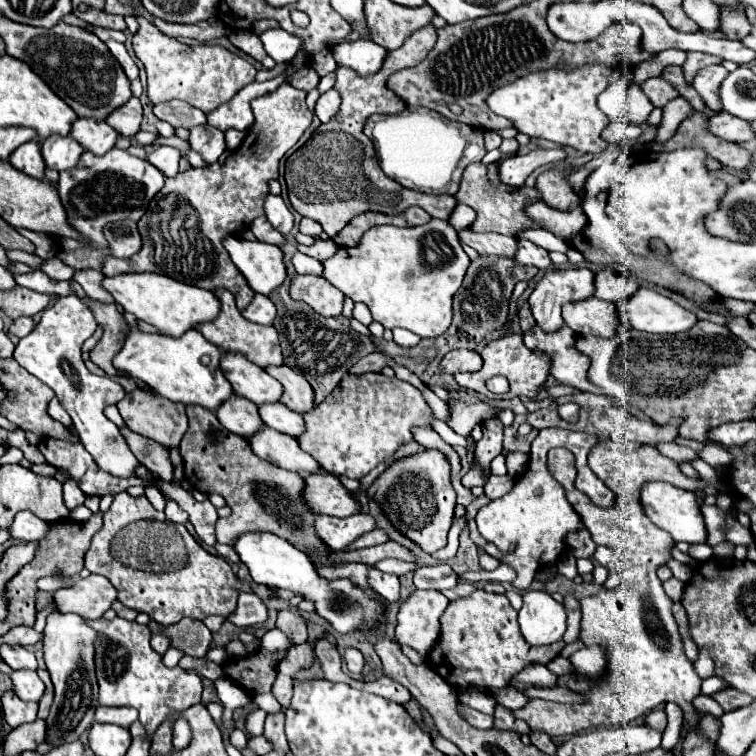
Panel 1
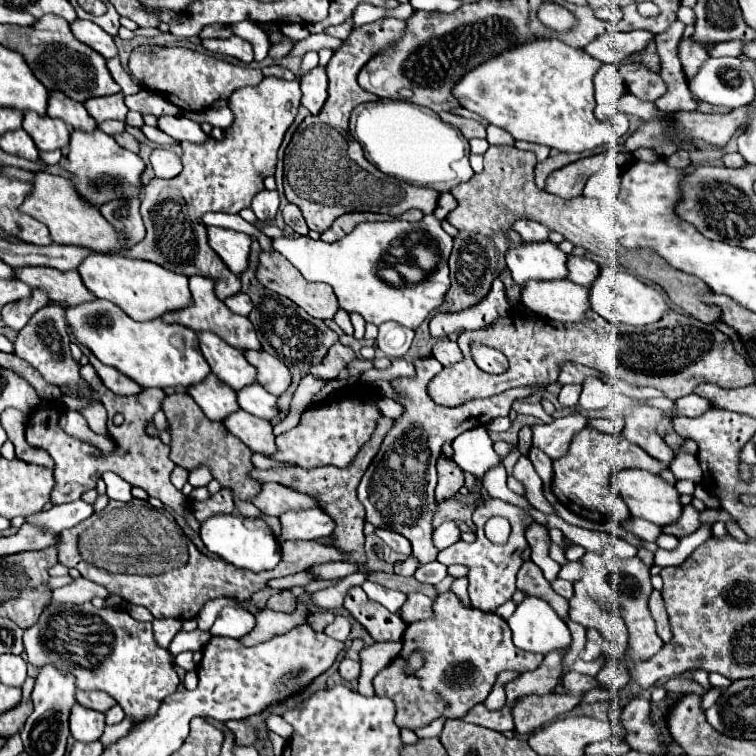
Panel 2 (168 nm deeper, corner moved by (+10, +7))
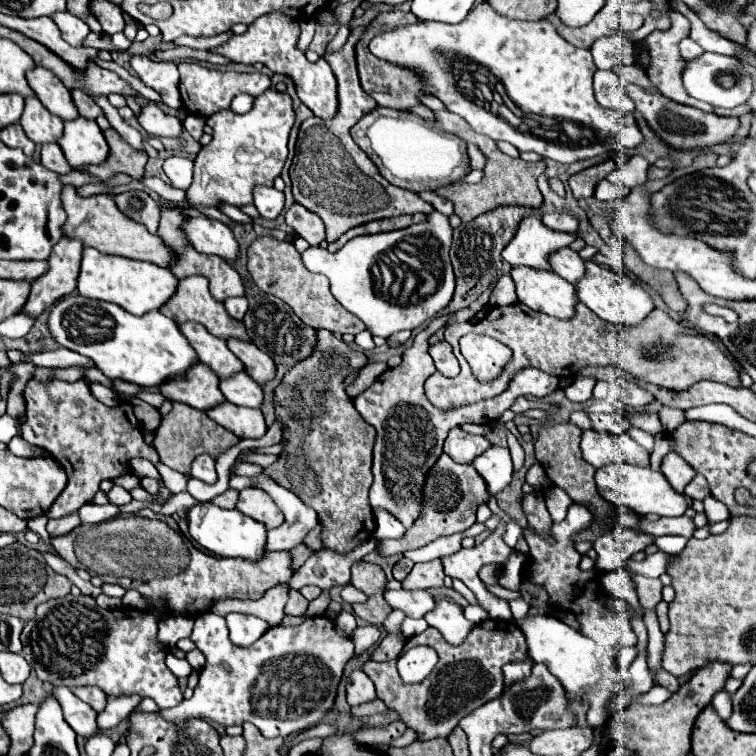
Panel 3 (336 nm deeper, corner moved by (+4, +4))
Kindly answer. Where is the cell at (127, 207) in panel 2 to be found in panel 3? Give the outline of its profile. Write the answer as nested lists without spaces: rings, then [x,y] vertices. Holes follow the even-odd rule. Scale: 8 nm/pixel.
[[[129,191],[115,197],[115,203],[123,215],[147,227],[149,233],[157,231],[159,223],[159,207],[145,191]]]

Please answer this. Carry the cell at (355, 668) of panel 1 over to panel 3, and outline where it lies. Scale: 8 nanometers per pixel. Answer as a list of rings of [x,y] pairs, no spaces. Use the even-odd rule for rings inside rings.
[[[355,669],[347,679],[347,701],[349,705],[359,705],[375,699],[375,687],[363,669]]]

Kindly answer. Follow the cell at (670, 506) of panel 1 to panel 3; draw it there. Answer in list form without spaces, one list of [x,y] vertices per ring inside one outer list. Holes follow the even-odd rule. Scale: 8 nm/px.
[[[617,463],[617,465],[607,465],[603,469],[597,469],[595,481],[597,481],[597,489],[599,489],[601,497],[605,497],[607,501],[611,501],[619,507],[631,509],[637,515],[655,513],[659,517],[679,517],[687,509],[685,497],[681,493],[677,493],[675,489],[671,489],[671,485],[663,477],[663,473],[655,471],[655,469],[643,469],[643,467],[633,467],[627,463]]]

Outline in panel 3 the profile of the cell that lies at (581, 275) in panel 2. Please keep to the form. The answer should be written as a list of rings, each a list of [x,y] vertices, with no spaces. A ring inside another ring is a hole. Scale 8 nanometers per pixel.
[[[559,249],[559,253],[551,255],[551,267],[557,275],[567,279],[569,283],[579,281],[585,275],[585,261],[573,249]]]

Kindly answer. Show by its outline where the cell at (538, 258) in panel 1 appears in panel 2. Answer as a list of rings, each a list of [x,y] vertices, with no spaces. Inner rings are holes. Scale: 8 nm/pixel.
[[[517,220],[513,228],[521,234],[523,242],[545,242],[549,240],[549,234],[551,234],[551,230],[545,224],[533,222],[533,220]]]

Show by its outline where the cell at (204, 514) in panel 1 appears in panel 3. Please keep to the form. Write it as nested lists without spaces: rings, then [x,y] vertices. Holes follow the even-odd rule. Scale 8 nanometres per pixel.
[[[85,379],[75,383],[37,383],[29,381],[25,387],[27,401],[27,419],[21,427],[21,437],[31,445],[47,449],[51,457],[65,469],[67,487],[55,499],[51,509],[47,511],[49,519],[59,519],[75,513],[81,505],[93,501],[95,493],[103,479],[117,479],[131,471],[131,461],[135,457],[149,459],[153,465],[159,463],[159,455],[155,447],[145,443],[139,421],[133,411],[127,417],[123,405],[109,407],[93,397],[91,387]]]

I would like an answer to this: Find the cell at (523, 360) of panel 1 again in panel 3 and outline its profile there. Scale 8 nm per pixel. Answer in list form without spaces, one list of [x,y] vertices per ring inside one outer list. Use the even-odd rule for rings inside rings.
[[[515,303],[509,307],[493,307],[481,321],[477,323],[449,323],[445,327],[445,341],[451,343],[455,357],[459,359],[461,373],[457,377],[441,377],[431,375],[425,383],[425,391],[429,401],[443,411],[451,411],[463,405],[479,403],[503,393],[511,377],[527,367],[541,369],[549,375],[559,379],[573,377],[583,367],[621,367],[631,373],[633,379],[643,383],[653,383],[671,391],[685,391],[691,385],[709,379],[719,381],[729,387],[741,387],[739,379],[739,363],[727,355],[713,335],[701,335],[699,331],[685,327],[683,323],[671,319],[665,311],[655,309],[643,325],[635,327],[621,327],[621,325],[607,325],[587,309],[587,305],[577,303],[577,313],[573,319],[563,321],[549,317],[545,313],[527,309],[527,305]],[[465,333],[483,333],[495,337],[497,341],[505,343],[513,351],[513,361],[505,367],[503,375],[491,383],[481,383],[471,373],[465,357],[459,349],[459,339]]]

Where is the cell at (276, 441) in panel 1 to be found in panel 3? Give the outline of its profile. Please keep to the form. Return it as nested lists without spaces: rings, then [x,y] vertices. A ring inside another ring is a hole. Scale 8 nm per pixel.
[[[225,403],[223,407],[209,409],[207,415],[219,425],[223,425],[227,431],[235,433],[239,439],[261,439],[267,433],[265,417],[259,409],[247,409]]]

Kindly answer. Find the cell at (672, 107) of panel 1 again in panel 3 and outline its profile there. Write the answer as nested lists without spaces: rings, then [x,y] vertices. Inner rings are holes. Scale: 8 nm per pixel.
[[[673,11],[673,13],[671,13],[671,27],[669,27],[665,33],[651,33],[651,35],[645,39],[645,43],[647,43],[647,47],[649,47],[649,55],[651,55],[651,67],[647,69],[647,75],[649,75],[649,79],[659,87],[659,91],[661,91],[665,97],[669,97],[669,99],[673,99],[673,101],[677,101],[677,103],[683,103],[683,105],[701,109],[701,111],[705,111],[705,113],[711,113],[711,111],[713,111],[711,105],[707,105],[707,103],[703,103],[703,101],[695,101],[695,99],[685,91],[685,87],[683,87],[685,59],[683,59],[681,53],[679,53],[679,41],[685,39],[685,37],[689,37],[689,19],[687,19],[685,15]]]

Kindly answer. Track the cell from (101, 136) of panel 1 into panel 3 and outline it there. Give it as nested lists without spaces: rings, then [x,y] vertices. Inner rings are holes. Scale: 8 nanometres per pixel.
[[[35,67],[31,73],[27,73],[27,81],[29,81],[31,89],[35,91],[35,95],[39,97],[39,101],[53,115],[57,115],[65,121],[73,121],[73,119],[81,117],[71,99],[71,91],[59,81],[59,77],[55,77],[53,73],[47,73],[47,69],[43,69],[43,67]]]

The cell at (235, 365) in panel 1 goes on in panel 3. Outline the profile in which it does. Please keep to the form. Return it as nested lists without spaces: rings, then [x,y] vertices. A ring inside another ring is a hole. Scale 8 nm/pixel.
[[[183,323],[179,325],[183,329],[183,335],[191,341],[193,349],[199,353],[199,361],[209,365],[221,379],[229,379],[241,371],[245,371],[243,363],[233,355],[233,351],[227,347],[223,339],[217,339],[211,335],[203,325],[199,323]]]

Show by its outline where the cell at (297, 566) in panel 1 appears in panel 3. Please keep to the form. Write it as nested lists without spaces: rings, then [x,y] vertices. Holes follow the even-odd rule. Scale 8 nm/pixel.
[[[197,505],[187,511],[189,521],[189,535],[205,549],[215,553],[217,557],[239,557],[247,561],[259,561],[265,557],[265,545],[267,545],[267,527],[259,521],[243,515],[241,511],[233,509],[219,509],[215,505]]]

